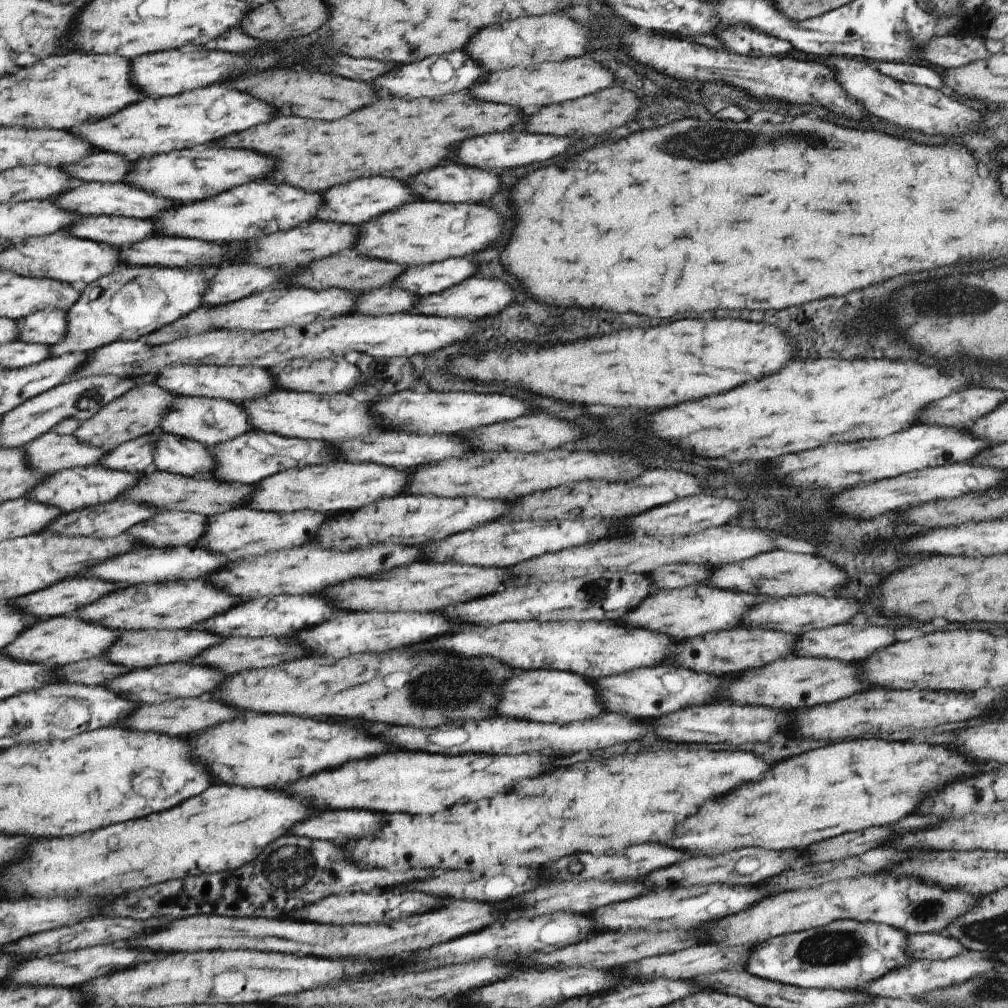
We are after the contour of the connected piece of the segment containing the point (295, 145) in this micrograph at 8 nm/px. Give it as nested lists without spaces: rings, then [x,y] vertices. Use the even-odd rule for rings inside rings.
[[[466,90],[445,94],[441,98],[433,97],[433,100],[430,98],[405,100],[405,98],[391,98],[385,94],[373,104],[333,122],[307,120],[307,118],[295,118],[295,116],[277,116],[279,112],[274,113],[271,120],[267,120],[267,124],[257,124],[243,132],[233,132],[225,138],[215,140],[213,144],[221,148],[251,150],[265,156],[269,154],[277,156],[281,160],[281,164],[277,166],[281,168],[277,168],[277,172],[271,176],[273,180],[265,176],[267,182],[271,184],[285,182],[285,184],[293,184],[295,188],[307,190],[308,193],[317,194],[325,192],[331,186],[355,180],[359,176],[389,176],[397,180],[409,180],[411,176],[425,172],[437,166],[439,162],[443,162],[445,158],[449,158],[455,144],[459,144],[461,140],[520,127],[521,116],[527,112],[504,104],[481,102],[469,96]]]

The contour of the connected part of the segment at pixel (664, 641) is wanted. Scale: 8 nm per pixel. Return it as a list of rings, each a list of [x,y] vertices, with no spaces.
[[[511,621],[497,623],[497,626],[463,626],[461,632],[455,632],[453,636],[443,636],[431,642],[431,646],[441,648],[445,652],[455,652],[457,656],[491,656],[501,660],[503,664],[511,668],[521,668],[521,670],[533,671],[535,669],[553,669],[557,671],[569,671],[585,678],[603,678],[603,676],[613,676],[621,672],[629,672],[635,668],[645,668],[645,666],[657,666],[661,660],[665,660],[671,654],[673,639],[665,634],[641,630],[641,628],[625,628],[615,622],[573,622],[568,621]]]

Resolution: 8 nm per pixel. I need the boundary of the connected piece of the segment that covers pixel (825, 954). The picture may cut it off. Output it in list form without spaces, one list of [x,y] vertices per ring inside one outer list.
[[[841,919],[752,945],[746,971],[757,978],[796,987],[847,989],[865,986],[893,968],[907,966],[910,961],[907,935],[903,931],[881,923]]]

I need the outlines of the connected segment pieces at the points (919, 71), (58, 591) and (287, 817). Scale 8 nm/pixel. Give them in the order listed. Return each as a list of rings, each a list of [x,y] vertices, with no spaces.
[[[873,62],[875,70],[902,83],[913,83],[942,91],[943,80],[933,68],[907,62]]]
[[[77,578],[55,582],[49,588],[43,588],[41,592],[33,592],[29,596],[17,597],[13,604],[21,608],[23,612],[29,612],[31,616],[41,616],[41,619],[51,617],[63,617],[75,615],[75,612],[105,594],[119,588],[107,580],[95,580],[95,578]]]
[[[213,784],[199,796],[163,814],[151,814],[149,822],[145,816],[81,836],[39,840],[39,844],[33,844],[23,872],[19,864],[17,868],[9,868],[5,892],[9,892],[9,898],[19,898],[21,894],[33,898],[37,894],[75,896],[77,892],[85,892],[87,896],[123,894],[157,882],[177,880],[185,874],[197,876],[233,870],[253,860],[267,844],[293,828],[293,824],[309,818],[309,814],[311,804],[307,800],[287,796],[285,792]]]

